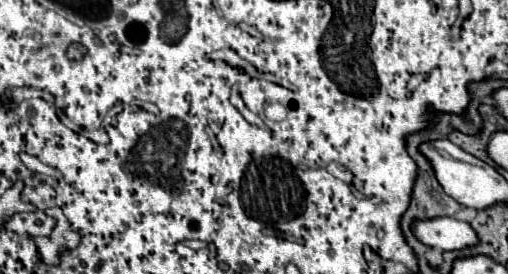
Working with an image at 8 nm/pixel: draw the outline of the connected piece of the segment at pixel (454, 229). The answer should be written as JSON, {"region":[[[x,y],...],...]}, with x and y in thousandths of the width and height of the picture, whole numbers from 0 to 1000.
{"region":[[[854,796],[815,810],[815,854],[827,883],[866,912],[913,912],[941,891],[941,854],[925,810],[898,796]]]}

